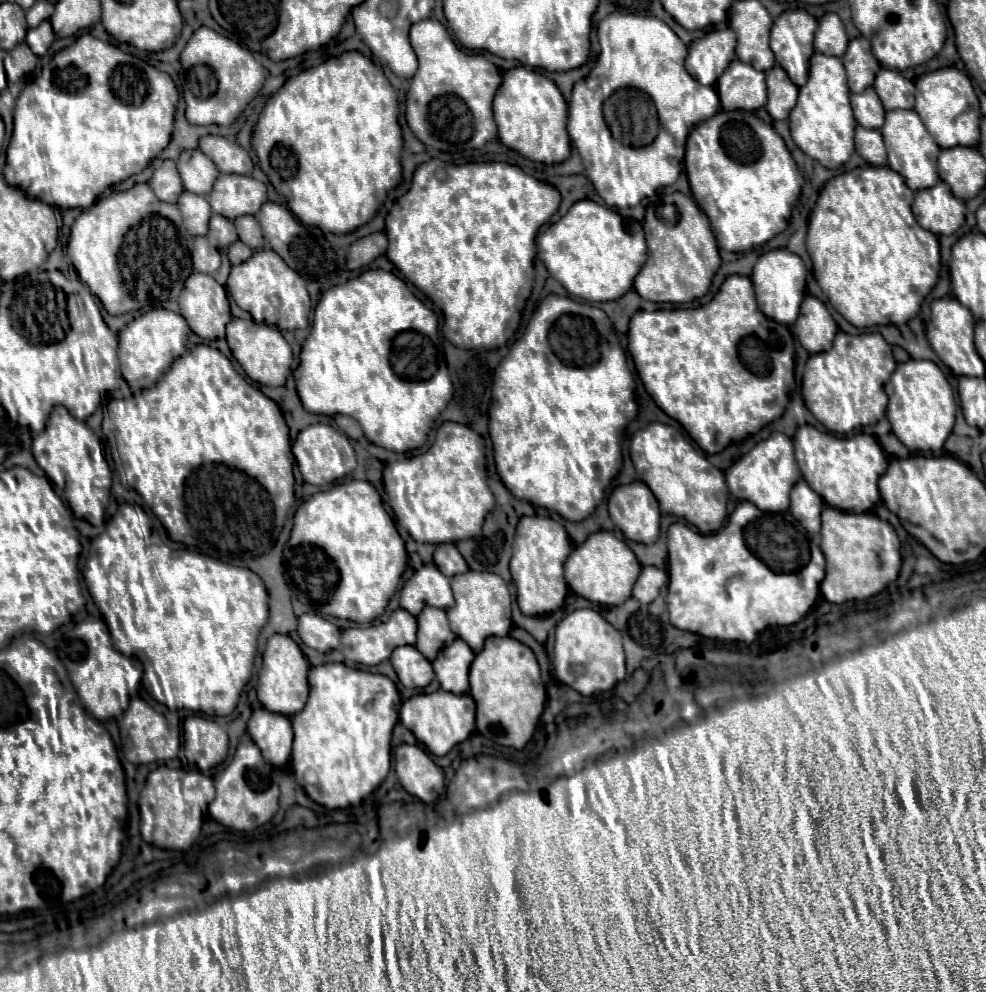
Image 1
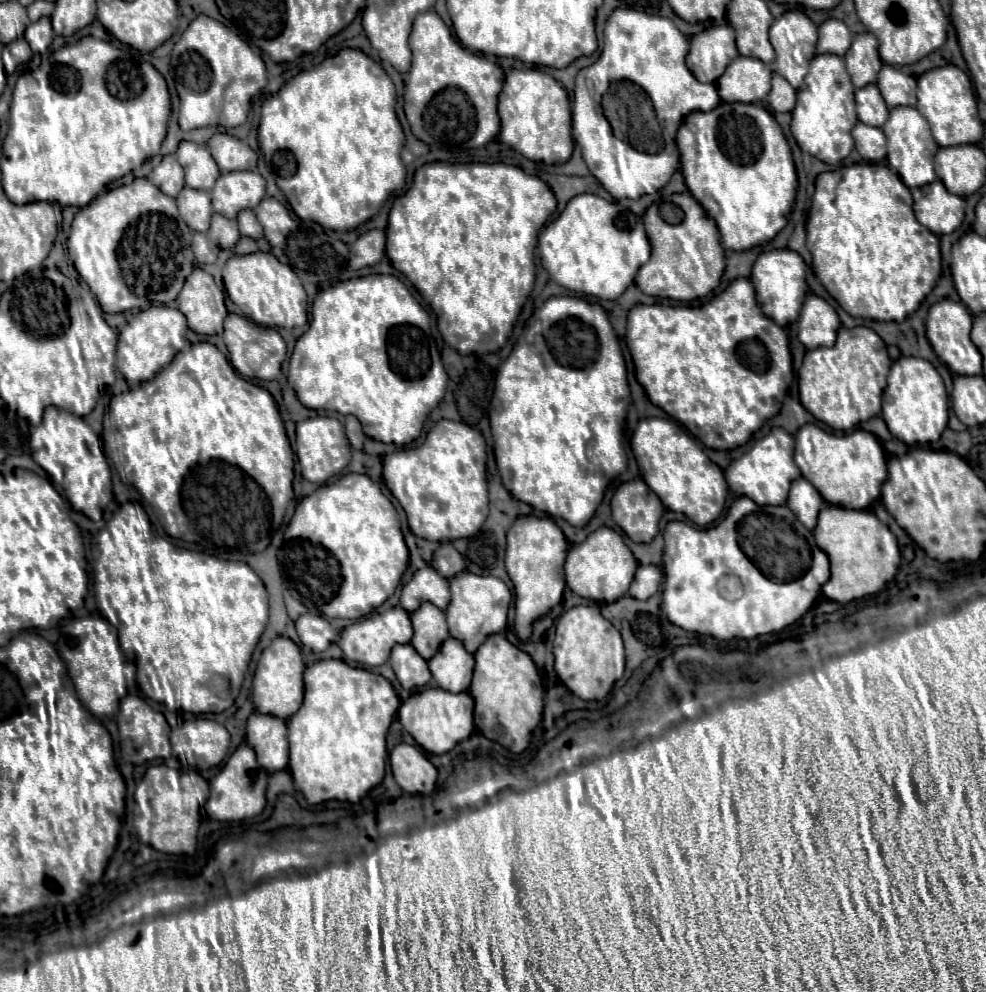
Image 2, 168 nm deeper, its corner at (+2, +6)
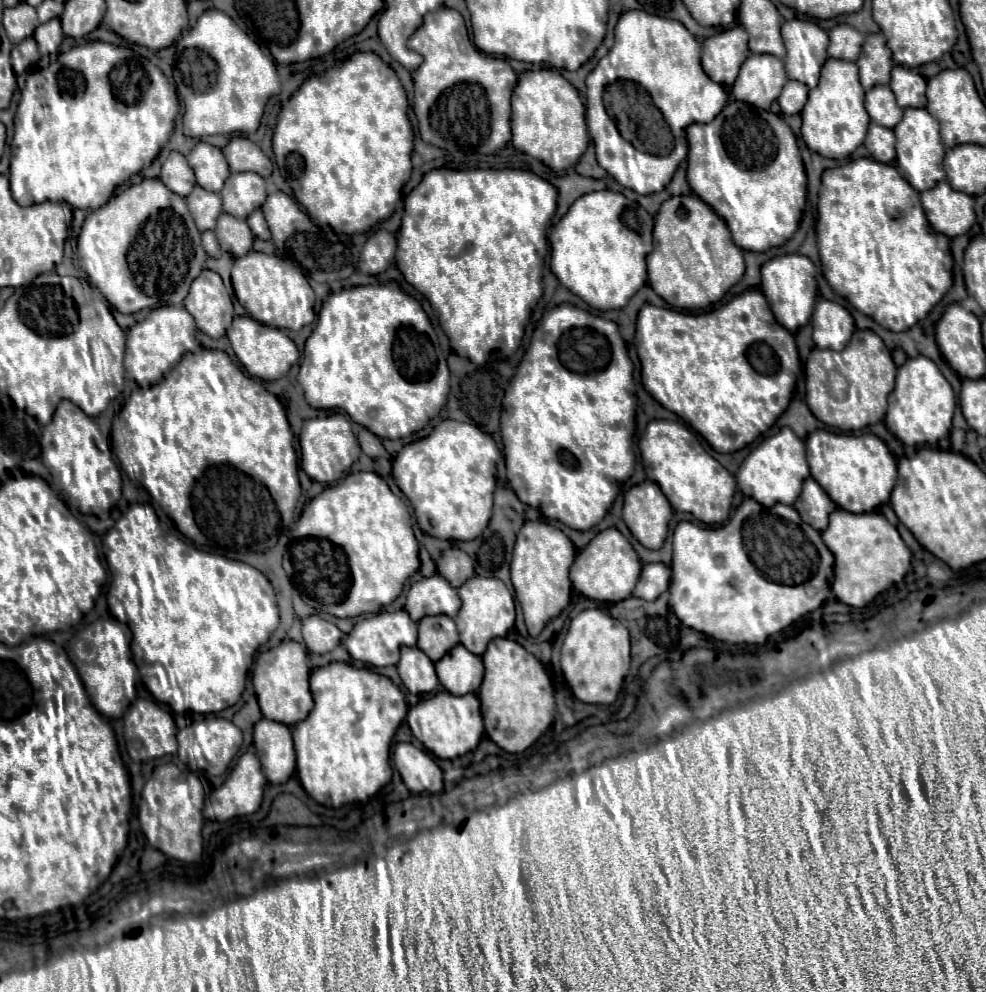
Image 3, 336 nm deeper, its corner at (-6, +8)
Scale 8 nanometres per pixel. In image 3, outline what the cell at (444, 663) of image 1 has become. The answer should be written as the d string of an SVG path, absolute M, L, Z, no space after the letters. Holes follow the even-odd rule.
M457 644L439 664L435 664L441 686L455 694L463 696L469 692L477 692L483 680L483 662L479 656L467 652L463 644Z

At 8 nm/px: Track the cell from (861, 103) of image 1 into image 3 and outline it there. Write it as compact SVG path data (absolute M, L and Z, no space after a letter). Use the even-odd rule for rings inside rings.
M889 86L869 90L865 94L865 110L869 112L875 124L885 128L893 128L903 116L903 110L895 104L895 94L891 92Z

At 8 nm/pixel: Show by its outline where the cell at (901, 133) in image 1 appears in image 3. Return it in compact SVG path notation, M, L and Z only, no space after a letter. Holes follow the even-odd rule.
M905 108L901 122L893 128L897 136L897 168L901 176L917 190L929 190L945 178L943 156L945 146L939 136L939 122L925 108Z

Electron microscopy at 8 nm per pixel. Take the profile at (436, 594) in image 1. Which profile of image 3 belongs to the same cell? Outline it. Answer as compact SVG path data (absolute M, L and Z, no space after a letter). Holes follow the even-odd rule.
M435 574L431 578L423 578L415 582L407 592L405 610L411 620L419 622L423 616L455 616L459 612L459 596L457 590L443 580L443 576Z

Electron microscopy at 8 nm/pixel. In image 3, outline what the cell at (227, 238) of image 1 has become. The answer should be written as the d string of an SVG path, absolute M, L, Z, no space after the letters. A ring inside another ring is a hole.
M221 214L219 216L219 224L215 228L217 240L221 244L221 248L229 254L233 254L235 258L245 256L251 248L253 248L253 232L247 226L245 220L239 220L231 214Z

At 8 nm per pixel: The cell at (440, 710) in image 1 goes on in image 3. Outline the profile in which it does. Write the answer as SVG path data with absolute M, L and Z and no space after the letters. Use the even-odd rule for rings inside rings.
M439 692L433 698L421 700L417 706L409 708L407 724L413 736L437 758L453 760L477 748L483 738L483 720L479 710L479 698L475 694L451 696L449 692Z

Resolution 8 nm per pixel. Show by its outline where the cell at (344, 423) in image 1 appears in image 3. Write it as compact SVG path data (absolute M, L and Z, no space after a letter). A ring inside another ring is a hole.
M365 428L359 432L359 444L361 444L361 450L369 458L381 458L381 456L385 456L385 448L383 448L381 440L375 434L371 434L369 430L365 430Z

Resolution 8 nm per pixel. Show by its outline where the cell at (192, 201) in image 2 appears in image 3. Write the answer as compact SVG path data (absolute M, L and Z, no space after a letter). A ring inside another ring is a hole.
M195 186L193 192L187 196L187 206L191 208L191 216L201 232L215 230L215 222L221 214L219 194Z

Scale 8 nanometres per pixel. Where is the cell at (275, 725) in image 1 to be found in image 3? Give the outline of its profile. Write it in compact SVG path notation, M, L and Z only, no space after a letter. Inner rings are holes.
M261 718L255 724L253 744L269 784L285 784L296 772L296 756L291 732L285 724Z

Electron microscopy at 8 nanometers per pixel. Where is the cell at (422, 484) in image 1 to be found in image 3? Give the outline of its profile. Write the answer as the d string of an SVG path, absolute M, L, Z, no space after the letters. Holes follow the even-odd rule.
M443 420L429 436L403 446L403 450L393 460L393 478L401 488L401 492L413 504L417 524L423 532L443 540L467 542L481 536L481 532L489 524L495 492L495 464L499 458L501 452L495 440L489 434L475 428L475 424Z

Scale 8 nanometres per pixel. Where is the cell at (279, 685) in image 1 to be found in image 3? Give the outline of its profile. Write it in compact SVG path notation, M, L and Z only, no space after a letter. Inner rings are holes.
M283 640L277 648L271 648L259 654L253 670L253 688L259 700L261 714L267 720L281 722L285 726L293 726L307 718L313 708L311 692L309 692L309 664L307 652L299 642Z

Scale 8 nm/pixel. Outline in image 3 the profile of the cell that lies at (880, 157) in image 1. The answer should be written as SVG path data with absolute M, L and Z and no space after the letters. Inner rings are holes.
M871 124L867 138L865 138L865 148L869 154L883 164L891 164L895 160L895 134L889 128L883 128L879 124Z

